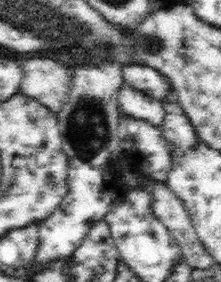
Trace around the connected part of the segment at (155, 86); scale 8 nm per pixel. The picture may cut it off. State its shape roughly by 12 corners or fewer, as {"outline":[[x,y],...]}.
{"outline":[[128,65],[122,77],[161,103],[178,103],[170,79],[152,67]]}

